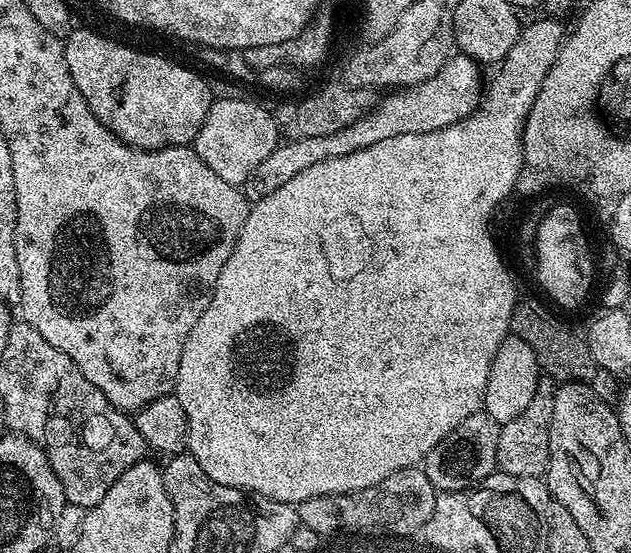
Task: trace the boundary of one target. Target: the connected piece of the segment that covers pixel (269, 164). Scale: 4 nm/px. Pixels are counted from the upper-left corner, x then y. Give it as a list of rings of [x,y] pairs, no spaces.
[[[452,54],[445,66],[433,78],[412,88],[391,90],[378,101],[370,113],[352,125],[328,137],[301,137],[292,139],[291,144],[280,143],[278,148],[257,165],[257,170],[245,178],[241,185],[243,197],[248,205],[261,202],[265,194],[273,194],[280,186],[285,186],[296,174],[303,173],[308,166],[317,166],[317,162],[325,162],[329,158],[341,158],[345,154],[354,154],[357,150],[365,150],[365,146],[373,146],[373,142],[385,142],[385,138],[397,138],[397,134],[421,134],[429,130],[441,130],[445,126],[453,126],[461,122],[469,114],[473,114],[481,103],[485,92],[485,80],[479,77],[480,65],[462,54]]]

